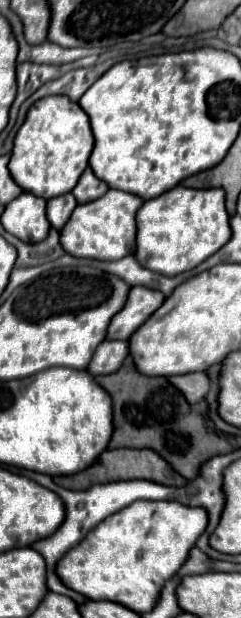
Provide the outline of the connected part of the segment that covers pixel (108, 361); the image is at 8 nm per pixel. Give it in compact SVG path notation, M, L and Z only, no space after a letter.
M103 341L97 347L97 351L95 351L87 371L93 377L111 375L111 373L119 371L119 367L123 365L127 355L129 355L129 345L127 343L121 343L121 341Z

